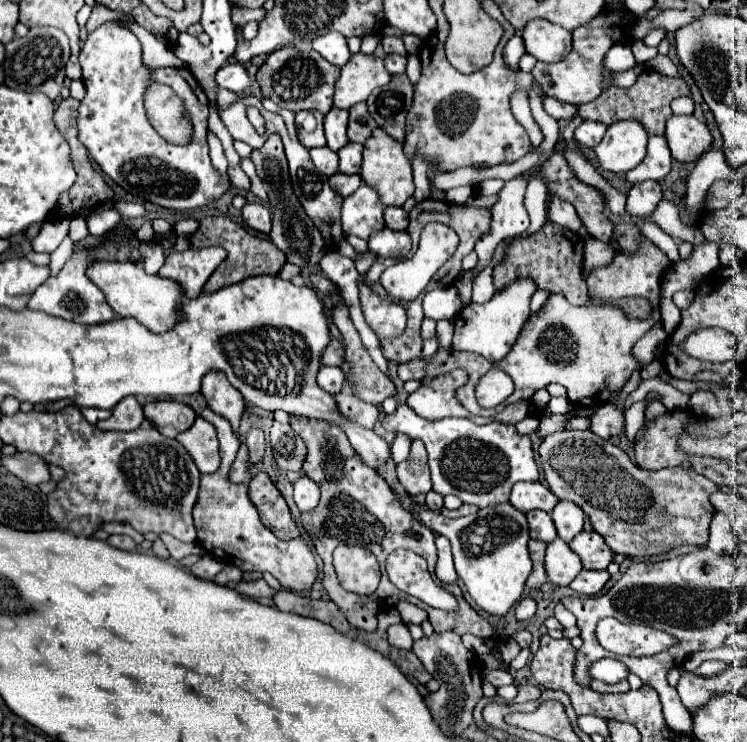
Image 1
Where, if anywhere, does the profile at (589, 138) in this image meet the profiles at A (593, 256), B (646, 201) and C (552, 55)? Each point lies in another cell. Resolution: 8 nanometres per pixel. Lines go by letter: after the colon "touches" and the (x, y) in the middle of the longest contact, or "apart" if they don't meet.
A: apart
B: apart
C: apart

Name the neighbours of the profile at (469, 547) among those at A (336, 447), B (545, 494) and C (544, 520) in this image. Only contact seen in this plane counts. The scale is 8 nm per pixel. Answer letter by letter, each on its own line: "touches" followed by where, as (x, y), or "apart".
A: touches (425, 525)
B: touches (515, 507)
C: touches (528, 526)

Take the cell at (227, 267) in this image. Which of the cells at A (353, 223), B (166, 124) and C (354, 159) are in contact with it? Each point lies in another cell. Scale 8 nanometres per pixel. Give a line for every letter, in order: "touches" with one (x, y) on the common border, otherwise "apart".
A: apart
B: apart
C: apart

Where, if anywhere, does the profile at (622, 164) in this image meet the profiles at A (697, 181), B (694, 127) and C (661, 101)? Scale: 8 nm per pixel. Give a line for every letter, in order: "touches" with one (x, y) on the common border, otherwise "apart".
A: apart
B: apart
C: touches (631, 120)

